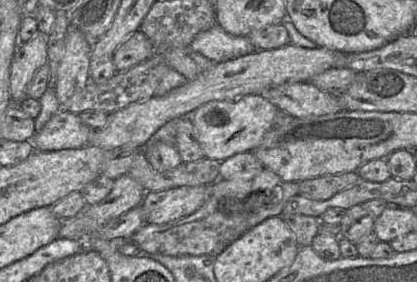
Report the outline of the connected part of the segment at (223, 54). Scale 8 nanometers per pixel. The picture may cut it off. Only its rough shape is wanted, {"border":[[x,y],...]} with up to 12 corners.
{"border":[[218,23],[190,46],[215,63],[256,52],[247,36]]}

